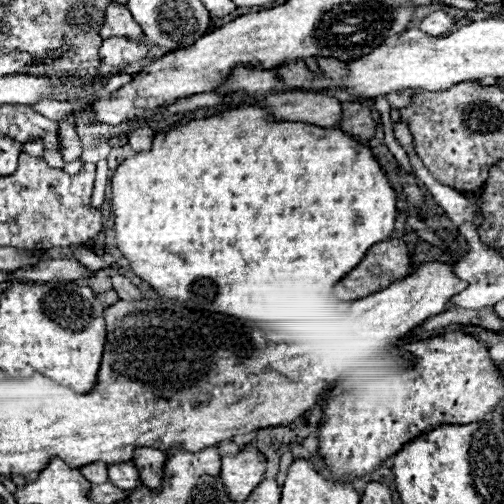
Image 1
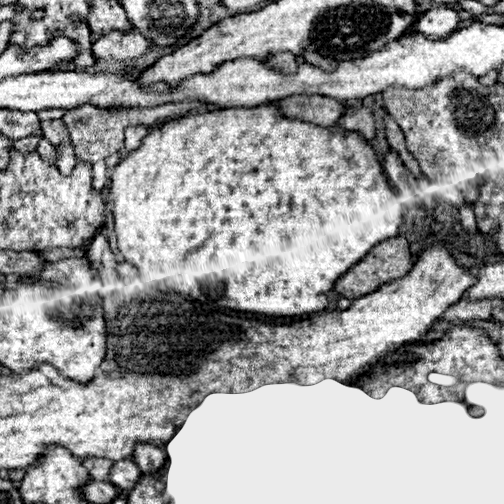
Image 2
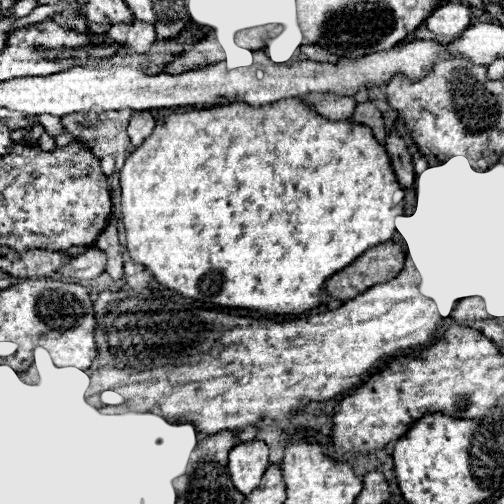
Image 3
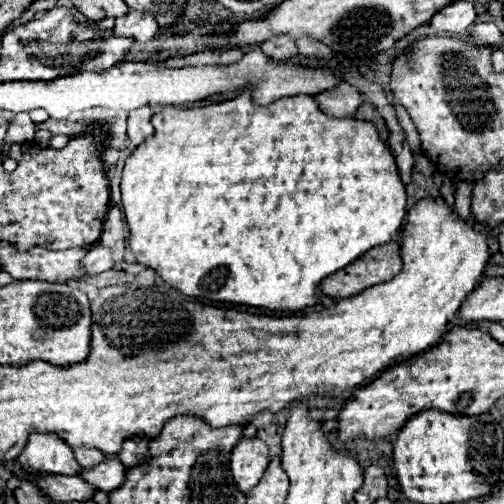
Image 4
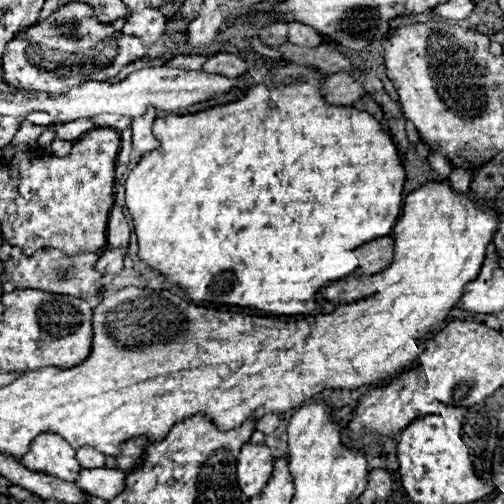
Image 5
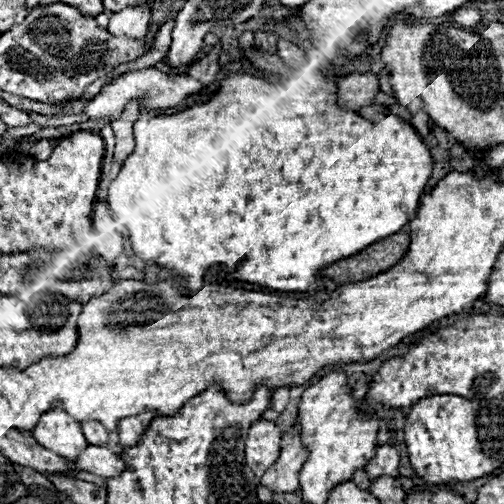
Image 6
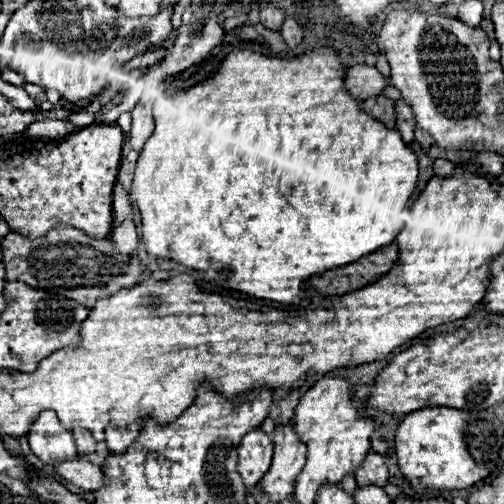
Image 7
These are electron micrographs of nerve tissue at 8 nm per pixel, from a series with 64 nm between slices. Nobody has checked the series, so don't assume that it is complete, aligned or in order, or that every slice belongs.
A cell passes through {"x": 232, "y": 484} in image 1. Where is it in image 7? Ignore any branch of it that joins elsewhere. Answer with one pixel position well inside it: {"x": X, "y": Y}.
{"x": 256, "y": 449}

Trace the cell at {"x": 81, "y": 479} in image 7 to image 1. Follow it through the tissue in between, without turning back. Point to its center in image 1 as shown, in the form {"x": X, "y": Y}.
{"x": 125, "y": 476}

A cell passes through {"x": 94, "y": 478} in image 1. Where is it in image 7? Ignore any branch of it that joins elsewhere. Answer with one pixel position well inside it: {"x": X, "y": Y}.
{"x": 86, "y": 444}

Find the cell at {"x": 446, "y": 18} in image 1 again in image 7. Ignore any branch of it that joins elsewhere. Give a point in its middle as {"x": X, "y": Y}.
{"x": 471, "y": 12}

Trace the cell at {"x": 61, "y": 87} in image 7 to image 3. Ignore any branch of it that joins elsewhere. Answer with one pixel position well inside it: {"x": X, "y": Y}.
{"x": 44, "y": 49}

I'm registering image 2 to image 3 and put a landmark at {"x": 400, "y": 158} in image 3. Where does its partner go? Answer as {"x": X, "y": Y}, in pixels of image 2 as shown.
{"x": 395, "y": 160}

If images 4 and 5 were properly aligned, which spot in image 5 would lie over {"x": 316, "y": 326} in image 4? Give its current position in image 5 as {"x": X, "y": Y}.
{"x": 321, "y": 333}

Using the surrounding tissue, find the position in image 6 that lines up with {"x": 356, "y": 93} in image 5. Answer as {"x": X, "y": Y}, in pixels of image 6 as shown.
{"x": 357, "y": 102}

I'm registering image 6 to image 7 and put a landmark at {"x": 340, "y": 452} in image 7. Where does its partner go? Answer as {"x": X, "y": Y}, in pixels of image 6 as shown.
{"x": 348, "y": 438}

